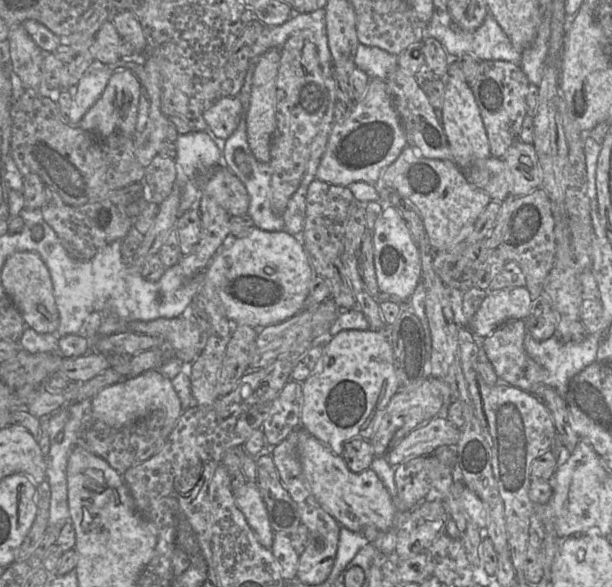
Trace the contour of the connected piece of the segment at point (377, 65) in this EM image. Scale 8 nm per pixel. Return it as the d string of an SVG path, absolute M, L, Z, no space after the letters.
M358 44L355 55L355 67L364 71L370 79L385 80L397 65L397 56L378 47Z

